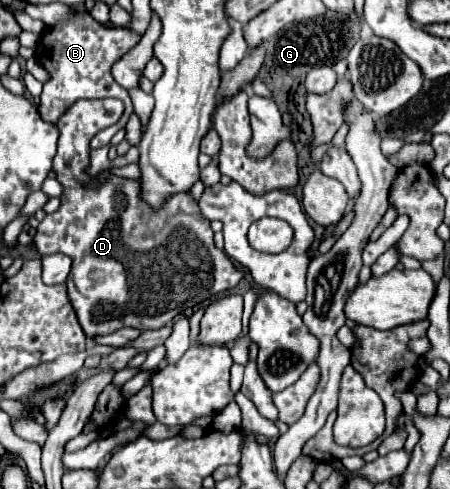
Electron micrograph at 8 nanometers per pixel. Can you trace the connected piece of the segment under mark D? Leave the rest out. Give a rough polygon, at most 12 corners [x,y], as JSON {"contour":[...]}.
{"contour":[[119,99],[59,117],[61,207],[33,237],[73,259],[87,339],[165,327],[241,281],[191,193],[87,173]]}

